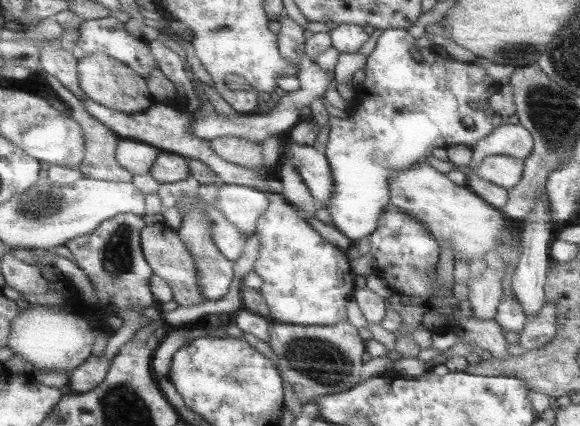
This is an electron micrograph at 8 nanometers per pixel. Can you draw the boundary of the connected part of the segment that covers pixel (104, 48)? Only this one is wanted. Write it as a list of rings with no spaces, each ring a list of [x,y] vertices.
[[[108,16],[94,20],[86,20],[79,27],[80,38],[76,44],[88,55],[106,54],[111,58],[116,58],[125,64],[130,65],[132,69],[140,73],[144,78],[149,77],[152,70],[159,69],[158,60],[154,58],[149,43],[142,38],[132,36],[126,28],[126,22],[120,22],[118,18]]]

